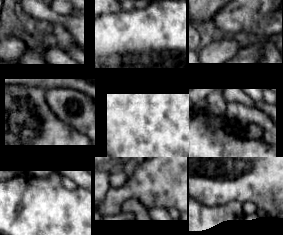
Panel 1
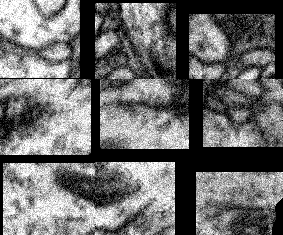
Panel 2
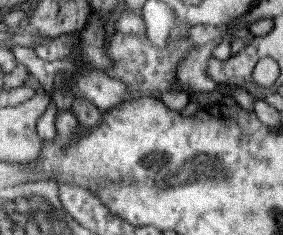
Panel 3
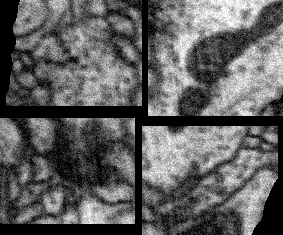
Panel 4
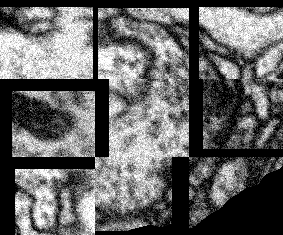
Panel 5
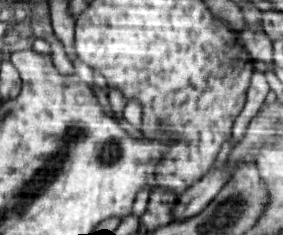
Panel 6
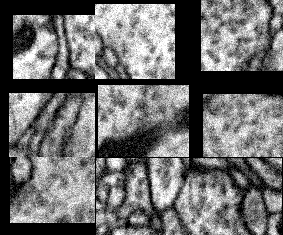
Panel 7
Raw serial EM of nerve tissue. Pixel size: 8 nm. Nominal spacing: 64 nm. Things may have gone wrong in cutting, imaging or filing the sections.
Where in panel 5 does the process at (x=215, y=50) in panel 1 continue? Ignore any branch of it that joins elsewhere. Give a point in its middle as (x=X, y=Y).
(x=267, y=61)

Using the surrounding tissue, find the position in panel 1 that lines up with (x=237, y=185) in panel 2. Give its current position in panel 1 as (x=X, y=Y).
(x=118, y=56)

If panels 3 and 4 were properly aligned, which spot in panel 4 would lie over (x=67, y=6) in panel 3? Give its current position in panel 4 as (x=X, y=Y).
(x=2, y=139)

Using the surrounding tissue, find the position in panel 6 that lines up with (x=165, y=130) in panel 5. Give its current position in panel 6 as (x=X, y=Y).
(x=164, y=61)

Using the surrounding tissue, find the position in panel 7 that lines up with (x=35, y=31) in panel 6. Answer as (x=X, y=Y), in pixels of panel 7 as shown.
(x=133, y=208)

